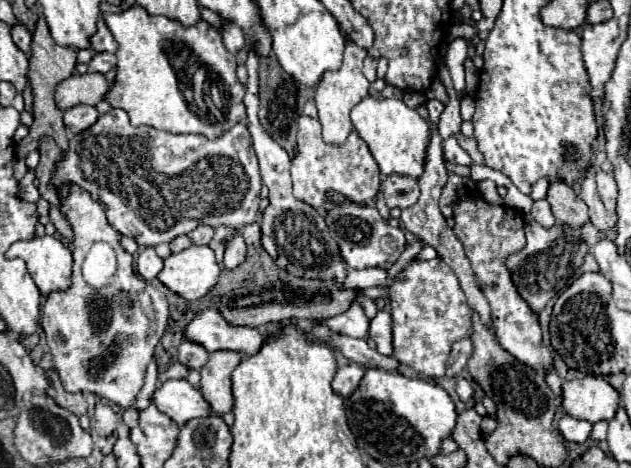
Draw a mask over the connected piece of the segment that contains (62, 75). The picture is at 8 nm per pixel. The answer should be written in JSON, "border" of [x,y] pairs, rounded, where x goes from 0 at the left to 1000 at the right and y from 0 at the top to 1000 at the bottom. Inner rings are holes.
{"border":[[[60,34],[57,47],[57,64],[51,73],[51,103],[48,103],[48,150],[44,150],[44,175],[51,188],[51,205],[54,205],[54,222],[51,222],[51,244],[54,244],[54,265],[48,269],[48,286],[41,295],[25,306],[25,335],[38,342],[41,333],[60,316],[60,303],[67,291],[82,291],[89,299],[89,308],[98,321],[108,321],[108,291],[98,265],[98,235],[89,231],[86,222],[86,188],[92,175],[105,171],[108,162],[114,162],[120,145],[120,111],[114,103],[95,98],[82,85],[79,68],[76,68],[76,51],[67,34]]]}

